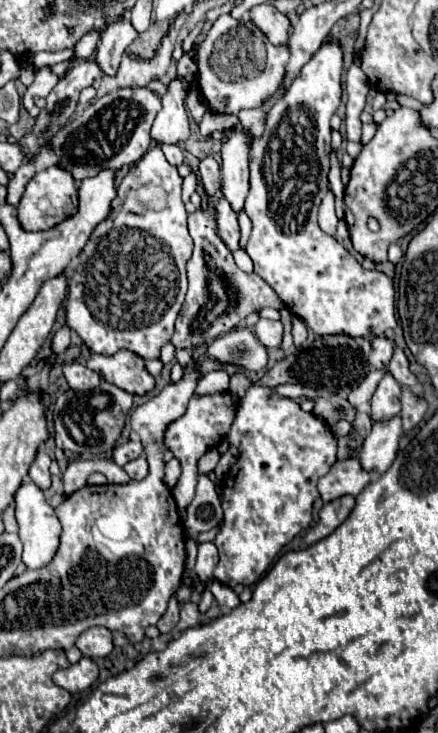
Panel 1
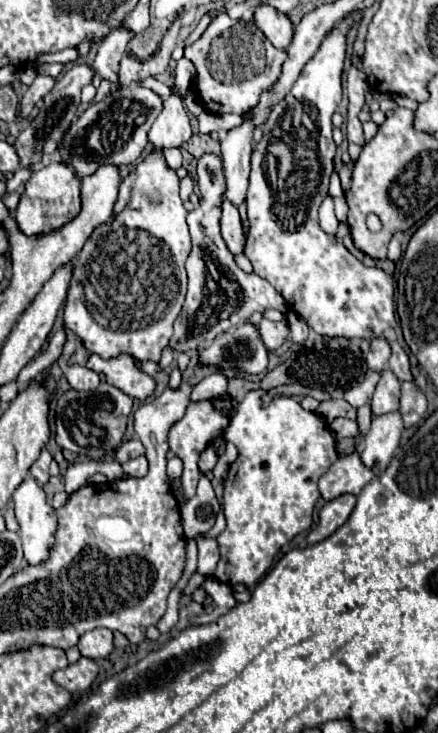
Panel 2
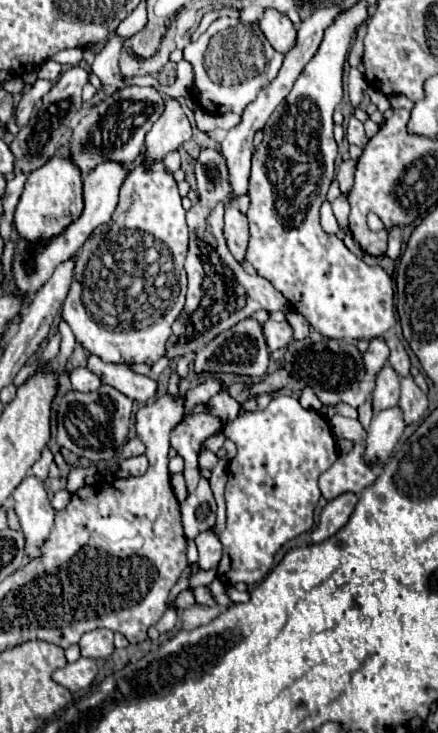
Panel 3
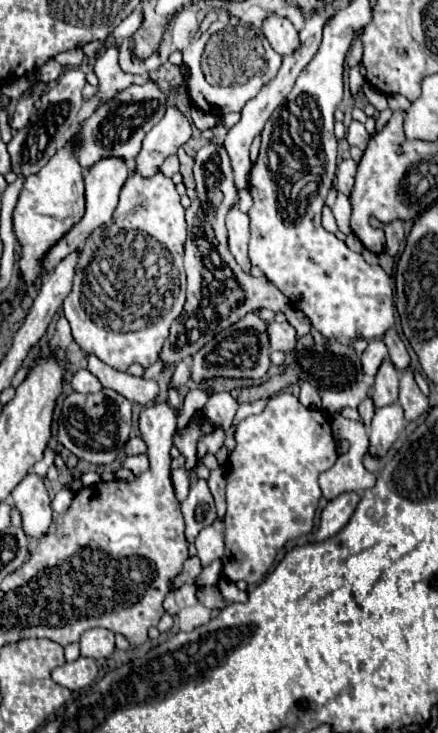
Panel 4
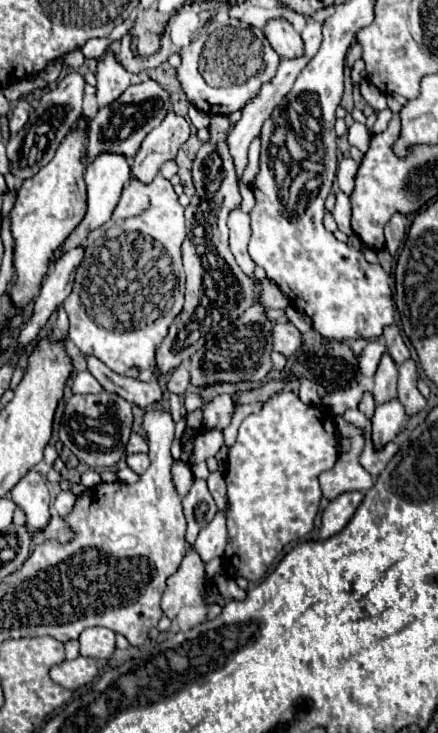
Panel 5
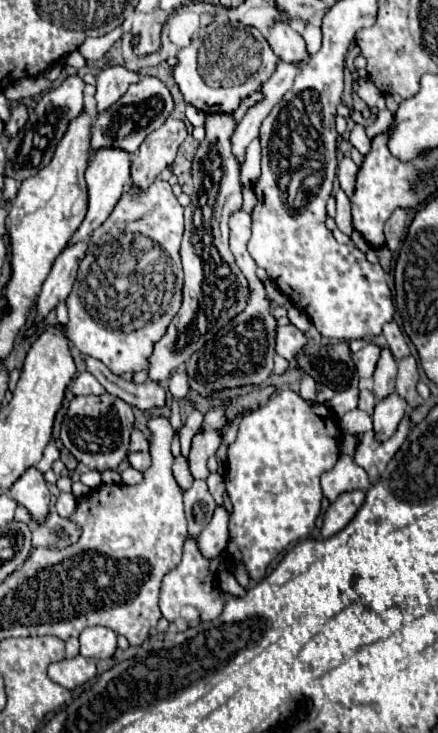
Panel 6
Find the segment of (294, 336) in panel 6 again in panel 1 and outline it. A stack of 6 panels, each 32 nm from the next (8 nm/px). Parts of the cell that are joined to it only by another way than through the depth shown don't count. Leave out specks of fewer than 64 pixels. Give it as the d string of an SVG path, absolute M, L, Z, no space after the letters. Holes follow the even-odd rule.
M260 318L256 324L256 336L266 348L280 346L282 344L282 322Z

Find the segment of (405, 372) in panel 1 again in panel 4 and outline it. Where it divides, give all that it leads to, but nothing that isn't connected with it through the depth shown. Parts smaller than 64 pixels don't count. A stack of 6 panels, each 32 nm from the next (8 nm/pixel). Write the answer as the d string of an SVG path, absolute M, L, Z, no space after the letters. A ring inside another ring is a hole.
M388 330L386 336L384 336L384 342L388 344L388 350L390 350L390 362L398 368L398 370L406 370L410 366L410 356L400 340L400 336L394 332L394 330Z

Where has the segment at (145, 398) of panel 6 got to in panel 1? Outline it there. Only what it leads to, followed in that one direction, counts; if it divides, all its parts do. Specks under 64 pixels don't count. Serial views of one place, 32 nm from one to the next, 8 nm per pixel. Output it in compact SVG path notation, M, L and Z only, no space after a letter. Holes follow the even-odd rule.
M120 350L112 356L92 354L88 368L102 374L106 382L116 384L118 388L124 388L132 394L146 394L154 388L154 378L148 374L144 358L130 350Z

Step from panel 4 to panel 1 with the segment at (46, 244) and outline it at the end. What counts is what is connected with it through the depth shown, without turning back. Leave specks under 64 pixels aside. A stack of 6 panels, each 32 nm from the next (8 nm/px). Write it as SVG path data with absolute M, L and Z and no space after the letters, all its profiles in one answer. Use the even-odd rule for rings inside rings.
M56 166L38 172L28 182L28 188L18 206L18 220L22 228L28 232L36 232L36 230L52 228L52 224L60 224L60 220L72 216L72 212L76 212L76 192L78 192L76 182L72 180L72 176L68 176L68 172L60 172L60 168Z

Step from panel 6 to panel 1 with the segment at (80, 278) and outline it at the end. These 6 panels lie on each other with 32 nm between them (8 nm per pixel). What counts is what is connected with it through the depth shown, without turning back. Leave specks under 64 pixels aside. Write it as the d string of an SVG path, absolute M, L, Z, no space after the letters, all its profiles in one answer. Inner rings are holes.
M156 146L148 150L128 172L128 176L120 182L116 198L112 200L114 214L108 214L104 222L100 222L84 250L78 256L78 266L70 280L68 294L68 326L84 340L84 344L104 356L112 356L122 348L136 352L138 356L160 358L160 348L172 338L174 320L180 312L186 294L186 262L192 256L192 238L186 228L186 210L182 202L182 178L176 166L168 164L162 150ZM136 186L158 186L164 192L164 208L162 210L144 210L142 216L130 212L130 202L136 202Z

